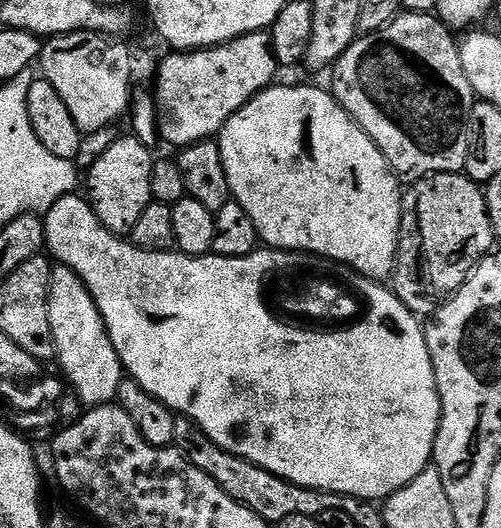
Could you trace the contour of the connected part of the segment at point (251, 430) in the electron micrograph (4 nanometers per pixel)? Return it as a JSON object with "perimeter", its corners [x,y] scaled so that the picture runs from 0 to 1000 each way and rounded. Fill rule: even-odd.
{"perimeter":[[[136,367],[106,383],[104,394],[86,409],[86,434],[90,470],[100,491],[146,511],[178,549],[210,610],[214,631],[226,648],[226,663],[234,663],[238,684],[246,688],[248,706],[277,725],[291,742],[305,746],[305,754],[337,769],[343,780],[389,801],[419,833],[441,845],[441,852],[505,875],[603,924],[633,924],[639,932],[679,932],[685,939],[709,939],[717,947],[743,951],[770,949],[774,939],[824,913],[824,905],[832,905],[832,898],[854,884],[864,864],[880,784],[880,754],[864,708],[864,686],[856,678],[856,655],[848,648],[846,616],[840,606],[836,614],[834,602],[770,545],[770,536],[739,530],[717,515],[701,513],[689,500],[647,492],[645,487],[625,485],[619,477],[567,477],[561,470],[531,466],[499,477],[495,485],[473,489],[427,481],[371,485],[355,473],[299,477],[255,458],[248,449],[226,445],[194,415],[190,400],[172,377],[158,367]],[[597,508],[629,508],[629,515],[637,515],[637,508],[653,508],[653,515],[661,515],[653,530],[669,530],[669,523],[677,523],[693,553],[717,553],[717,561],[733,561],[733,576],[741,576],[733,606],[725,606],[717,621],[701,621],[701,629],[653,629],[653,621],[645,621],[645,629],[629,629],[629,621],[605,621],[605,598],[565,598],[565,515],[597,515]]]}

